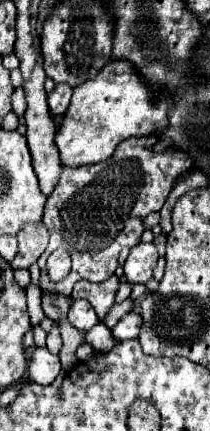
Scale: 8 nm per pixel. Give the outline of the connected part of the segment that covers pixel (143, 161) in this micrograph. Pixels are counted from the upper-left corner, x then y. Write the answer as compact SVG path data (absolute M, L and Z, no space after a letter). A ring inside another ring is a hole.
M157 134L129 138L121 142L113 156L105 162L77 168L63 166L61 180L47 196L43 214L43 224L49 232L49 246L37 260L41 268L41 290L71 296L73 284L81 278L89 282L103 282L115 274L119 252L141 242L143 222L137 222L137 218L143 220L147 214L161 210L177 178L193 166L193 156L187 156L189 152L181 152L177 146L155 152L157 142ZM57 248L65 248L71 254L73 268L65 280L51 284L45 272L45 260Z

